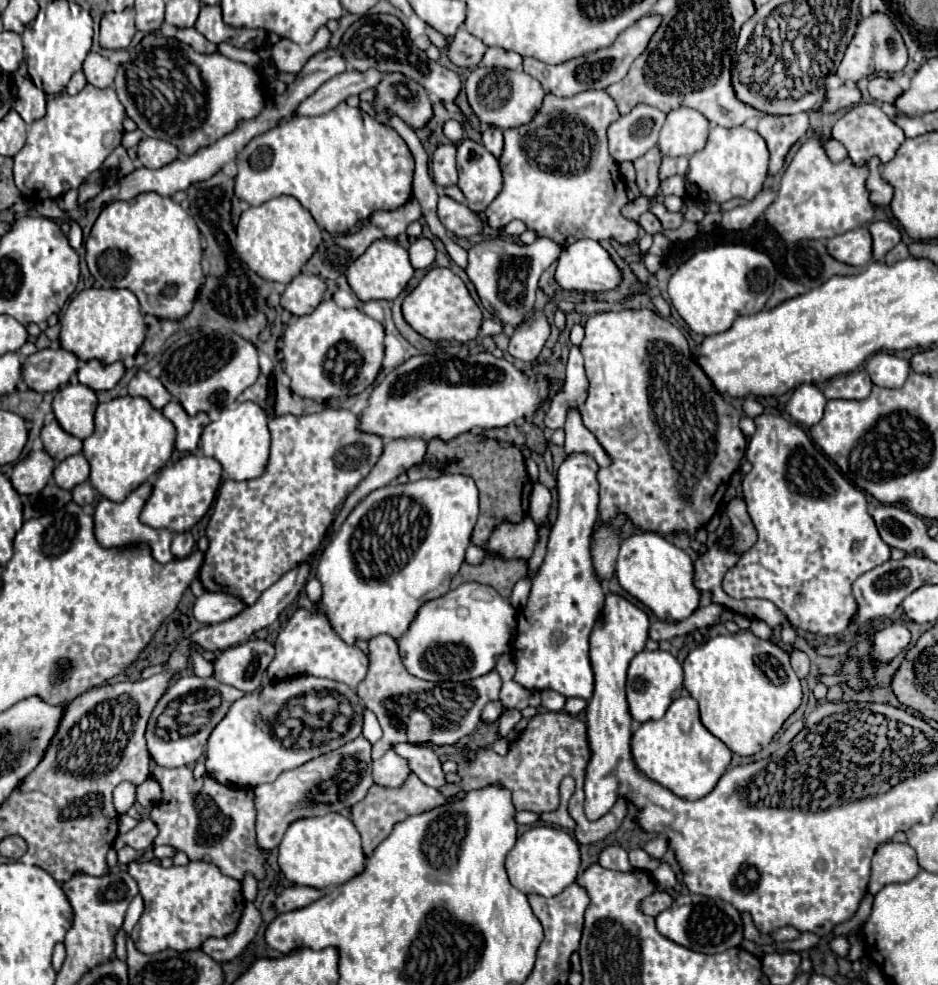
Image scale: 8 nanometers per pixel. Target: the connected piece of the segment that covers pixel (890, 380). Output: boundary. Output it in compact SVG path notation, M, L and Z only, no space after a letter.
M878 352L868 358L866 370L876 386L900 388L910 374L910 362L888 352Z

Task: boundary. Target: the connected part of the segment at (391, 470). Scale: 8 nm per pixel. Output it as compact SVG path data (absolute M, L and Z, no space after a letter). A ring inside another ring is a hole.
M396 438L396 440L388 440L384 444L384 454L378 460L378 464L372 468L372 472L368 474L368 478L354 490L354 494L348 496L348 500L344 502L342 512L338 514L338 518L334 520L334 530L340 528L340 524L346 520L346 516L350 514L350 510L372 490L386 486L388 482L392 482L394 478L398 478L402 472L406 472L408 468L420 464L424 460L426 454L426 442L422 438Z

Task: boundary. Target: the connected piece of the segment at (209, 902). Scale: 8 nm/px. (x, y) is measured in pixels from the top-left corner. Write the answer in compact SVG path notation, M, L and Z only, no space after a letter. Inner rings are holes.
M157 861L128 864L128 874L138 882L144 912L130 932L132 942L144 954L172 948L178 952L196 950L206 938L222 938L236 930L244 910L240 882L224 876L214 864L190 862L188 866L164 868Z

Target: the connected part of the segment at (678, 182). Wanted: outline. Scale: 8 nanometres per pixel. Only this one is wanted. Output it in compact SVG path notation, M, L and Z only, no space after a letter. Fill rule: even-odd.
M672 176L672 178L666 178L664 182L662 182L662 186L660 186L660 190L662 190L662 194L674 194L674 196L684 196L686 194L686 180L684 180L684 176Z

